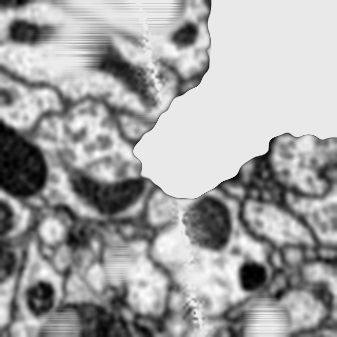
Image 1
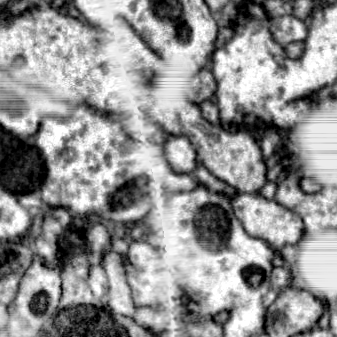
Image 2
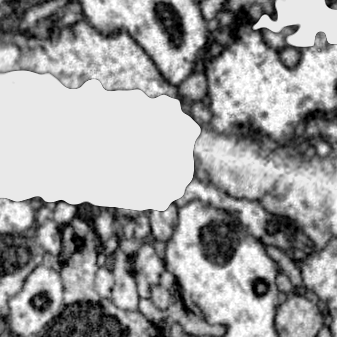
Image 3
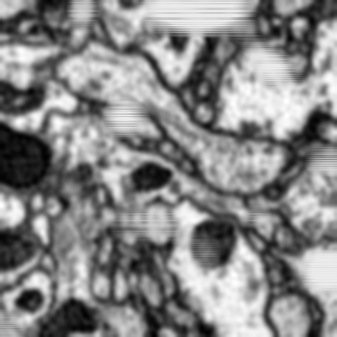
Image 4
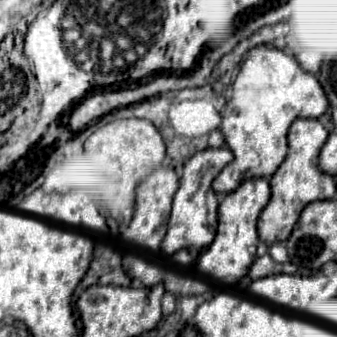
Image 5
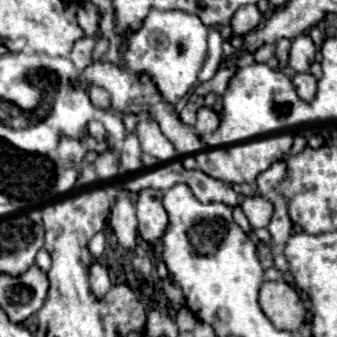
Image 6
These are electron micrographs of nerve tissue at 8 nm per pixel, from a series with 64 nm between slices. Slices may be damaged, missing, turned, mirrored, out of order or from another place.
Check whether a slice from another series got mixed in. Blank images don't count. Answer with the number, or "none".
5

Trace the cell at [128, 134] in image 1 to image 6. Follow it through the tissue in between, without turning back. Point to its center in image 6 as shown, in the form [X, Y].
[152, 141]

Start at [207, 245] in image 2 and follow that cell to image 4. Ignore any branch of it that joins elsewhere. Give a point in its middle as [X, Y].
[219, 275]

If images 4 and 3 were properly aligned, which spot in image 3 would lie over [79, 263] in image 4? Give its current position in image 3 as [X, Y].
[85, 266]

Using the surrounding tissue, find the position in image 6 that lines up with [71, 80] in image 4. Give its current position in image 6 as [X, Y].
[76, 93]

